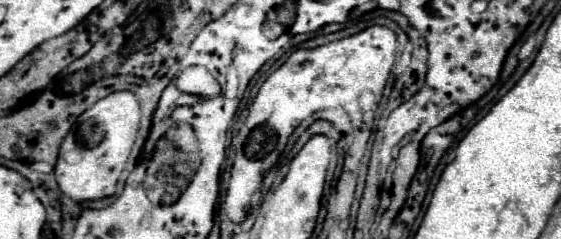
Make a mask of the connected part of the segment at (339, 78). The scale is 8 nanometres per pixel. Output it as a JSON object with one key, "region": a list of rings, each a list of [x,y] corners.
{"region":[[[371,26],[313,50],[295,50],[287,62],[263,82],[249,108],[249,116],[237,134],[235,162],[223,200],[225,214],[233,222],[245,220],[251,194],[261,188],[263,176],[277,162],[287,138],[301,120],[323,108],[345,108],[357,128],[369,128],[373,124],[373,114],[395,62],[395,48],[397,38],[389,28]]]}

